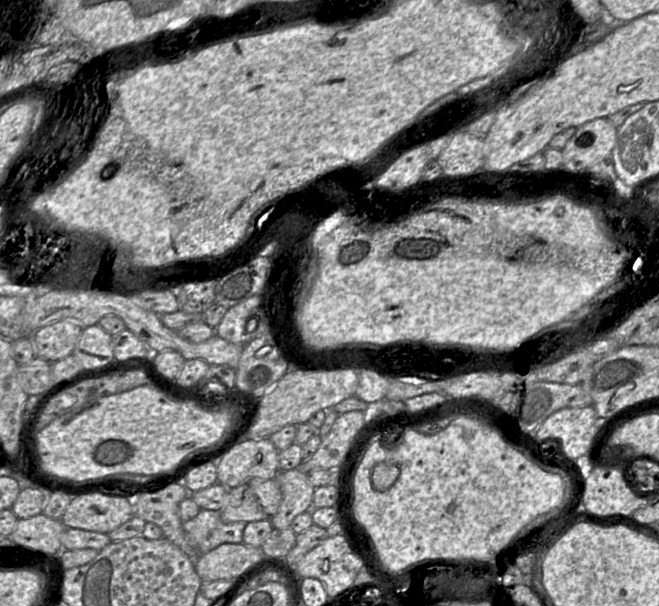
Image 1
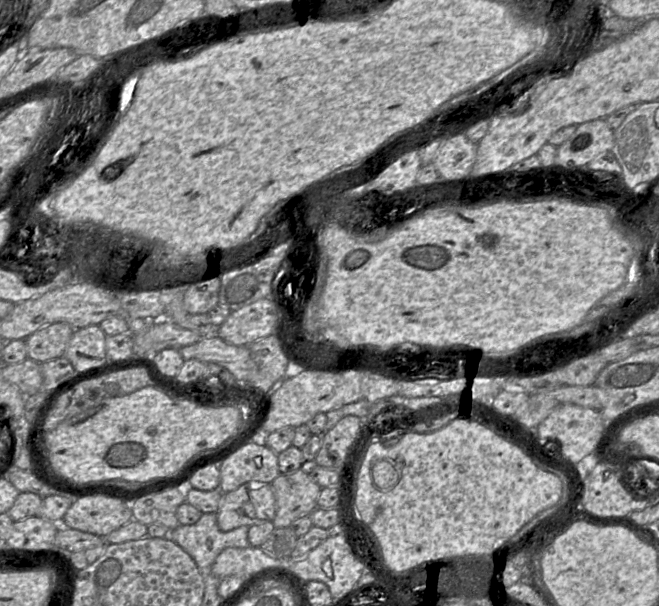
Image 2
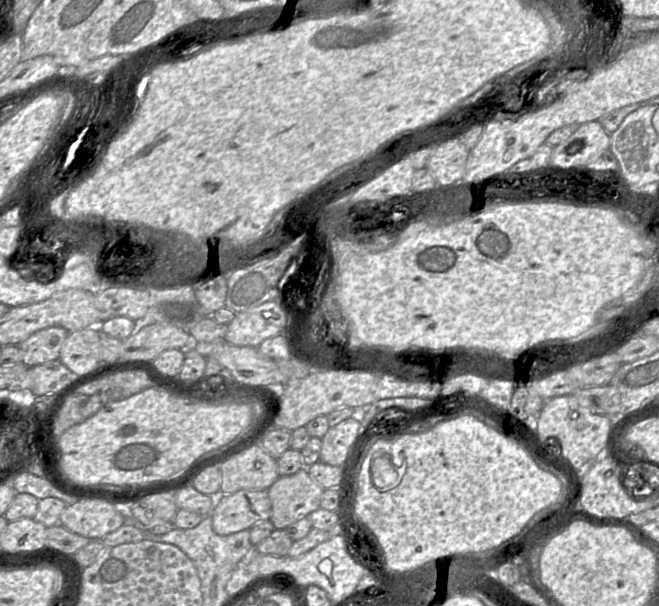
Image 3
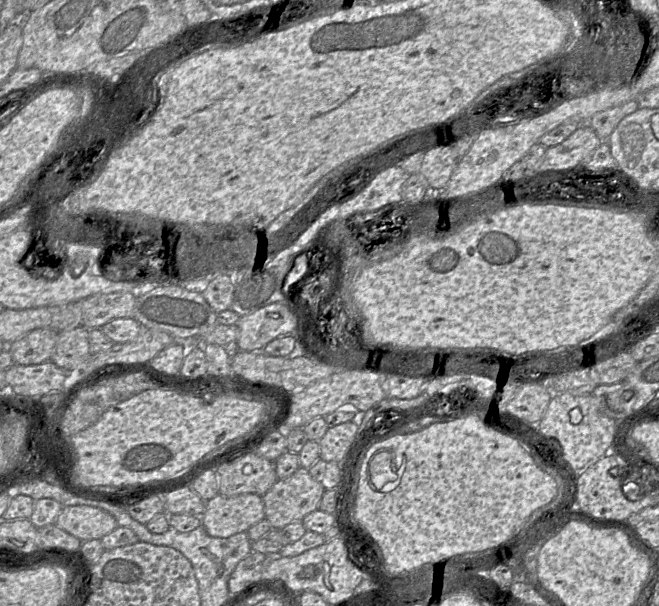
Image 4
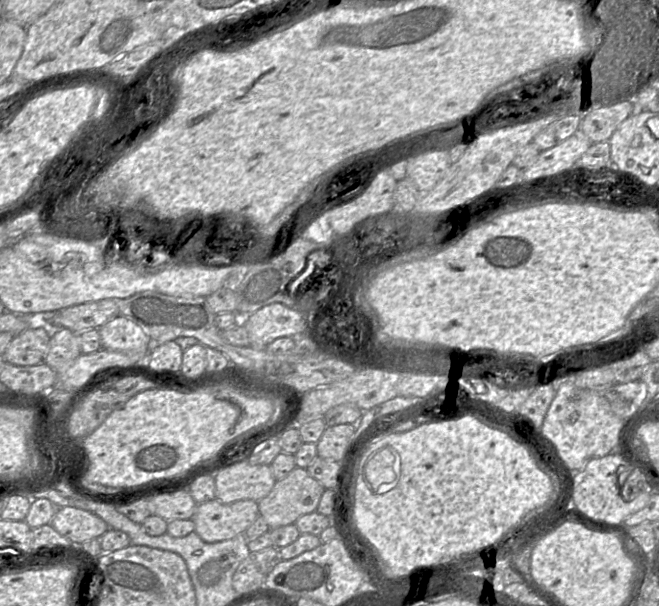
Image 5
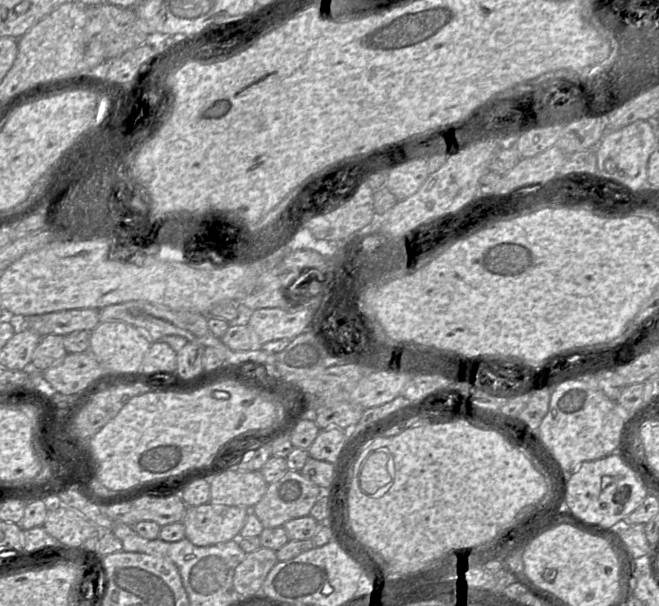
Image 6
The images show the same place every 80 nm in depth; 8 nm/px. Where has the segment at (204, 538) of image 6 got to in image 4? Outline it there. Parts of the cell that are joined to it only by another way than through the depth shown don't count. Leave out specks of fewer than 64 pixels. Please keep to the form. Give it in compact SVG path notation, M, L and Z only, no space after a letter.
M252 493L232 497L216 495L206 502L201 525L207 534L228 538L247 530L265 518L262 496Z

